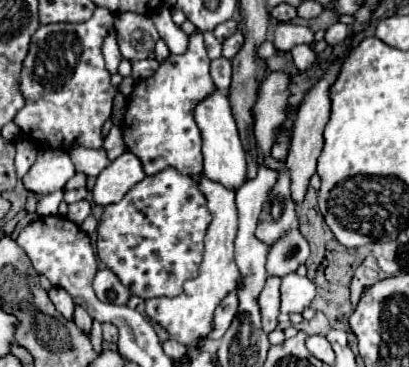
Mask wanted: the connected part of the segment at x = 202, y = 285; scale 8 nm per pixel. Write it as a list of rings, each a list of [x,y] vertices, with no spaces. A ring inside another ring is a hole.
[[[203,173],[197,179],[197,185],[201,193],[207,199],[207,209],[211,213],[211,223],[205,235],[205,253],[203,253],[203,263],[199,267],[199,275],[191,281],[185,283],[185,289],[181,295],[169,299],[169,297],[159,297],[159,299],[147,299],[145,311],[147,315],[163,325],[171,335],[177,337],[179,343],[187,347],[201,347],[203,341],[199,337],[207,335],[211,331],[211,319],[215,307],[223,301],[223,297],[235,289],[237,279],[239,279],[239,269],[235,265],[235,249],[233,241],[237,235],[237,207],[235,207],[235,191],[227,189],[225,185],[219,185],[217,181],[211,181],[209,177],[203,177]]]

